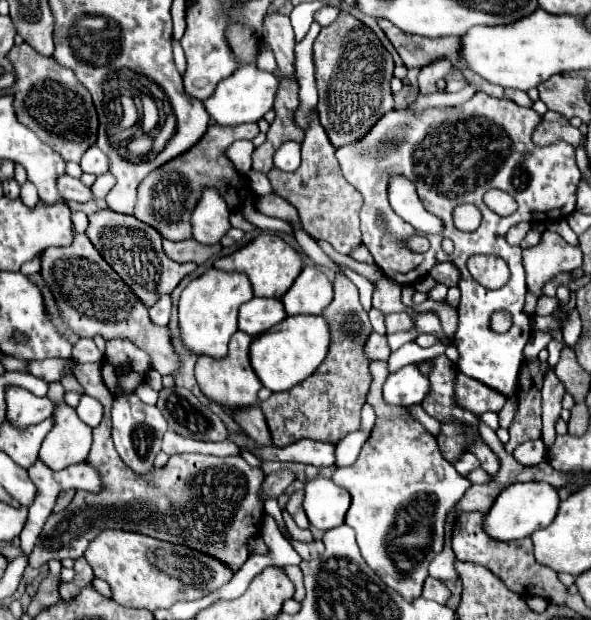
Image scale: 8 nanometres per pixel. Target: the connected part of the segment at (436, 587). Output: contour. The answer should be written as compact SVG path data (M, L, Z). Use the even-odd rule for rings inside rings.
M427 577L425 587L423 587L423 597L425 599L433 599L437 603L447 603L447 599L451 597L451 591L447 589L447 585L443 581L437 581L433 577Z

